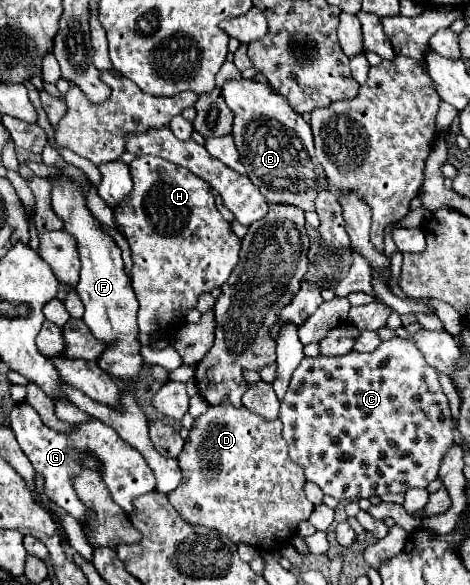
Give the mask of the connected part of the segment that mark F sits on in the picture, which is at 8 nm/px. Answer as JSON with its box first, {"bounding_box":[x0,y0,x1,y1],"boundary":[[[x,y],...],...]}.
{"bounding_box":[52,170,144,382],"boundary":[[[62,170],[60,176],[54,178],[52,208],[64,220],[64,230],[78,240],[82,270],[80,270],[80,282],[76,284],[76,292],[86,308],[82,320],[90,328],[92,336],[106,344],[106,350],[98,356],[96,364],[112,378],[132,382],[138,378],[144,358],[140,356],[142,344],[138,342],[138,324],[136,324],[138,300],[134,290],[130,290],[130,278],[124,272],[124,262],[120,256],[122,252],[114,244],[114,240],[102,232],[100,222],[86,208],[84,192],[76,184],[72,184],[62,174]]]}

